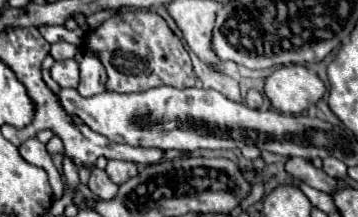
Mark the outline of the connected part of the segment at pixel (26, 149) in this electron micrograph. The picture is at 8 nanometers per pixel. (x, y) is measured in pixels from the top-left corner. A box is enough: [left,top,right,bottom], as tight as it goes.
[19,139,63,201]

